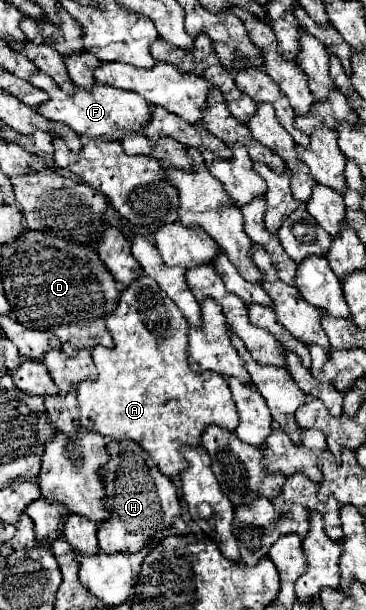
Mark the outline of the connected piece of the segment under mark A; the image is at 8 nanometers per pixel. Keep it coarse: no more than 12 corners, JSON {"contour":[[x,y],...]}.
{"contour":[[141,274],[105,318],[79,422],[173,478],[181,444],[237,428],[227,380],[187,320]]}

